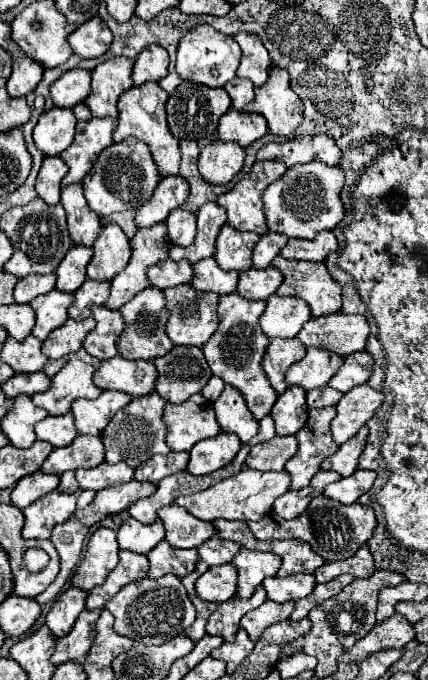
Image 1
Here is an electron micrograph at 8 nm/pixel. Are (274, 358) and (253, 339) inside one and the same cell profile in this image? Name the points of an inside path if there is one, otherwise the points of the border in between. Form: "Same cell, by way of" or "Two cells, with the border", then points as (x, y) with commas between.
Two cells, with the border (270, 339), (263, 358), (262, 367), (273, 390), (278, 395)

